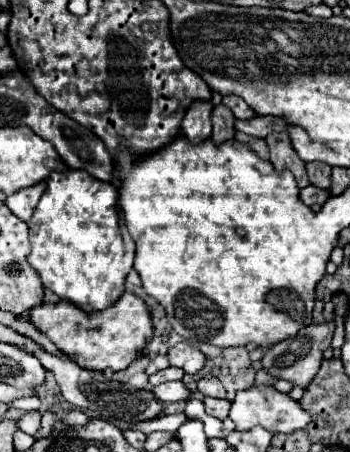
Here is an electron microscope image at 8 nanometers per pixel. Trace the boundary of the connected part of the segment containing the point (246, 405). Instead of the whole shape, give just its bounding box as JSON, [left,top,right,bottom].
[230,387,310,433]

